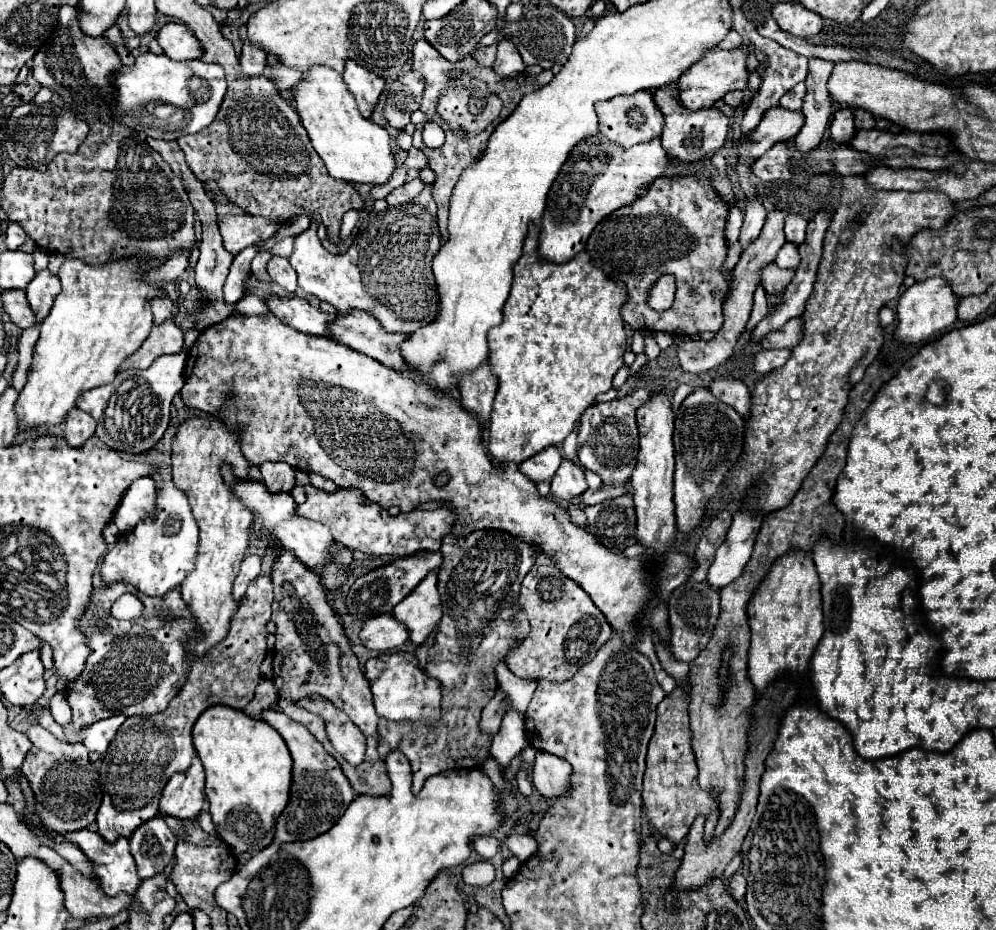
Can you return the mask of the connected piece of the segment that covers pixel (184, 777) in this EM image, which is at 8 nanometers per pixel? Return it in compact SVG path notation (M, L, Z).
M195 757L185 773L173 775L163 789L159 801L161 817L193 819L205 801L205 775L199 759Z

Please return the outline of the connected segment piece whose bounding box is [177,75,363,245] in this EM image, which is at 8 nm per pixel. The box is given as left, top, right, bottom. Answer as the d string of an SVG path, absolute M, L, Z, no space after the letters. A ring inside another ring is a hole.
M243 75L239 79L229 77L229 89L225 93L215 123L211 123L211 127L205 127L195 135L181 137L177 143L183 149L187 165L191 167L195 177L199 181L215 181L221 193L249 215L261 215L267 219L289 223L295 217L319 213L327 229L327 239L339 245L339 229L343 215L351 209L363 209L363 197L351 183L331 179L331 175L325 169L325 163L311 147L307 131L297 119L295 107L277 93L275 83L265 75Z

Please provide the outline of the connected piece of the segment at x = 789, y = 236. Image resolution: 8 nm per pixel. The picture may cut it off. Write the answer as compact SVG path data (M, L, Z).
M791 213L785 219L785 239L789 243L801 245L805 241L805 229L807 229L807 221L799 213Z

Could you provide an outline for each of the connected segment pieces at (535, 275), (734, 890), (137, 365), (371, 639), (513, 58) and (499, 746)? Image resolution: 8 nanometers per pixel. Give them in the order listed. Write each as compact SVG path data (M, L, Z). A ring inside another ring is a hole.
M539 225L531 227L531 231L525 239L525 245L523 245L523 255L519 257L519 261L513 267L513 287L511 287L509 299L505 301L505 307L503 307L503 323L493 327L487 333L489 365L491 365L493 375L497 377L497 395L495 395L495 401L493 401L491 429L489 429L489 451L491 451L491 455L497 463L505 463L505 461L521 463L523 459L529 459L531 455L543 451L549 445L561 445L563 439L573 431L573 425L581 417L581 413L593 403L595 395L605 393L605 391L611 389L613 375L623 367L623 353L627 349L625 323L623 323L621 313L619 313L621 305L627 301L627 287L623 283L611 281L599 267L595 267L595 263L591 263L591 257L587 253L579 253L567 263L553 263L553 261L545 261L545 259L539 257L537 243L539 243Z
M735 873L735 875L729 879L727 887L729 887L731 895L733 895L733 897L735 897L739 903L743 903L743 897L745 897L745 887L747 887L745 877L743 877L741 873Z
M167 321L165 325L155 325L151 329L151 335L145 339L143 347L131 355L121 369L147 369L159 355L167 353L179 353L183 349L183 333L173 323Z
M379 615L375 619L367 619L361 625L359 639L363 647L385 653L407 641L407 629L395 621L393 615Z
M503 41L497 45L497 59L493 63L493 71L501 77L517 77L525 71L521 55L517 53L513 43Z
M507 701L507 715L503 717L503 725L501 725L499 733L493 737L489 755L497 761L497 765L501 769L507 769L511 759L527 745L529 745L529 739L527 739L525 723L523 723L521 715Z

